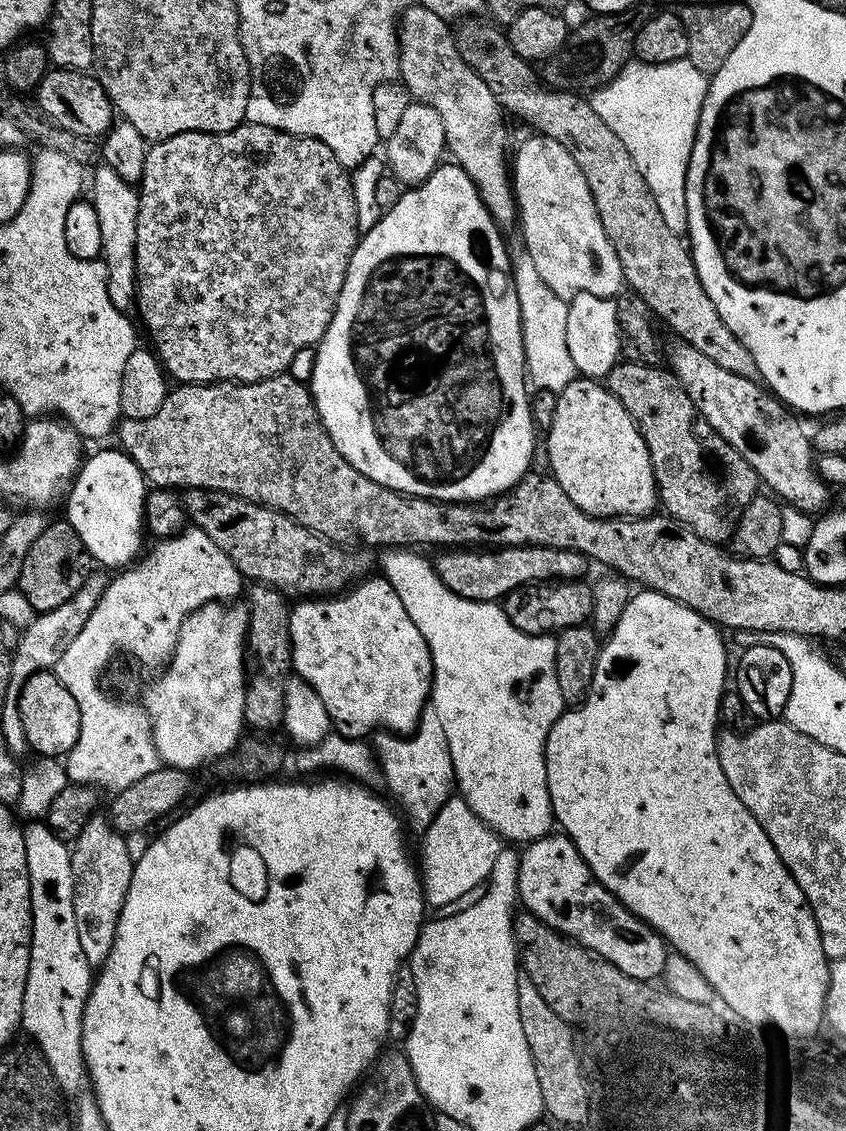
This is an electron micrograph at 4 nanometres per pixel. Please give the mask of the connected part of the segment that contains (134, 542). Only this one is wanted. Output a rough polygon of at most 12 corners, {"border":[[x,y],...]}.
{"border":[[119,447],[81,463],[66,519],[95,563],[146,541],[142,470]]}

